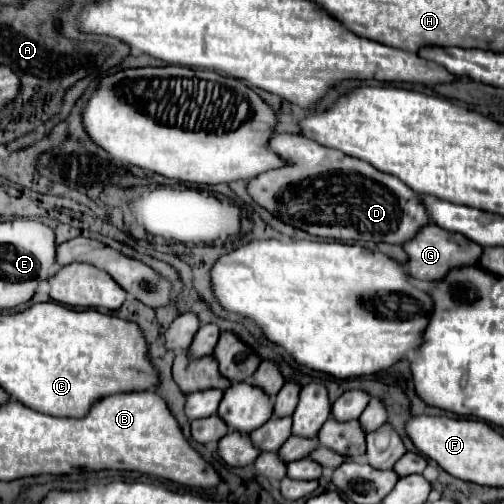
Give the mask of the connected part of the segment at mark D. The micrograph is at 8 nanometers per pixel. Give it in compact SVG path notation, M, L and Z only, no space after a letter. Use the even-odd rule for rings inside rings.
M272 135L268 141L268 149L286 161L284 167L266 171L248 181L248 195L254 199L256 205L270 211L282 223L308 231L310 235L324 237L324 239L342 239L342 241L386 241L400 245L414 237L414 233L428 223L426 211L420 205L418 193L414 193L408 185L404 185L398 177L380 173L370 163L348 157L338 149L322 147L316 141L306 139L304 135Z

